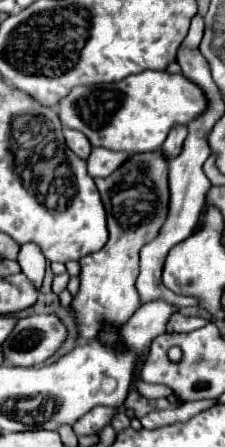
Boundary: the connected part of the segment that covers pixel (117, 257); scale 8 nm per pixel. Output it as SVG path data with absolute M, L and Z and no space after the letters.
M160 150L132 154L114 174L96 178L94 182L106 208L110 240L102 250L80 260L80 292L72 300L72 308L82 340L96 338L104 320L114 322L116 326L126 324L128 318L138 310L138 306L142 306L140 294L136 290L140 260L138 254L144 244L152 242L160 234L170 202L168 160Z

